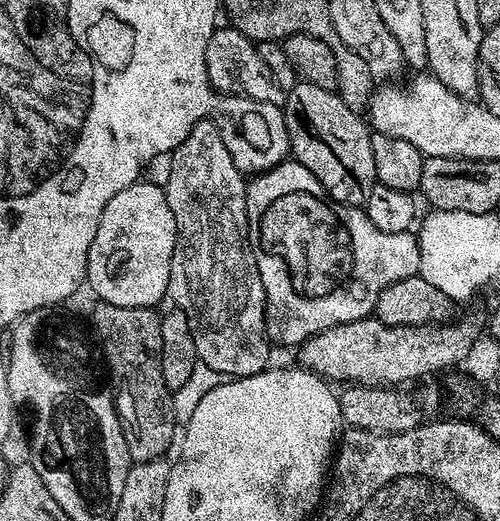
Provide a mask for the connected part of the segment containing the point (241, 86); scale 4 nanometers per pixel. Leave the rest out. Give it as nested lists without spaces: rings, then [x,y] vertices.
[[[218,27],[204,44],[204,72],[213,90],[220,95],[233,97],[249,97],[258,99],[258,103],[274,103],[283,106],[286,90],[278,87],[274,75],[270,75],[270,67],[262,63],[256,50],[256,42],[251,41],[231,27]]]

